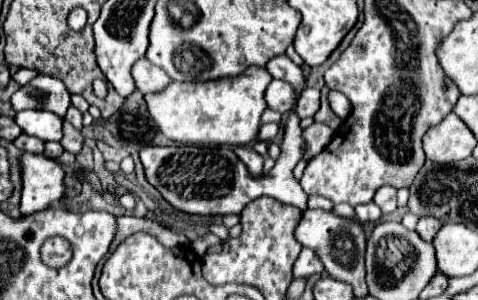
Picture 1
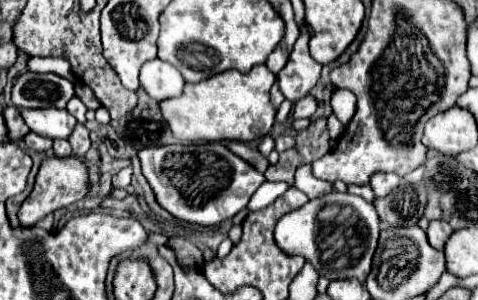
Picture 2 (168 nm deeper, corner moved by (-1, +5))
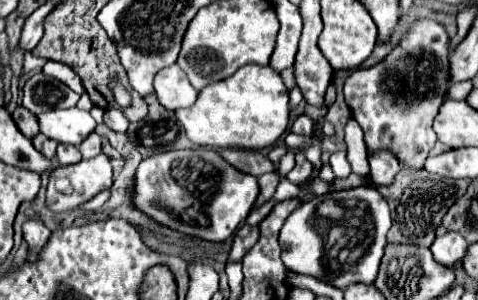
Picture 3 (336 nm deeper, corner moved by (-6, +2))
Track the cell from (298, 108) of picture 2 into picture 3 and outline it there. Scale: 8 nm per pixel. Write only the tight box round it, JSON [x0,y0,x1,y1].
[291,114,313,136]

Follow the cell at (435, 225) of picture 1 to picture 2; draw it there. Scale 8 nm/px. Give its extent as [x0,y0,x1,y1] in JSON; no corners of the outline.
[426,221,454,251]

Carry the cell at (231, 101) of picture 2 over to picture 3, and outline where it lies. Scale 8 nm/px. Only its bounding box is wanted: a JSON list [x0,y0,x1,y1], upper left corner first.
[175,64,289,150]

